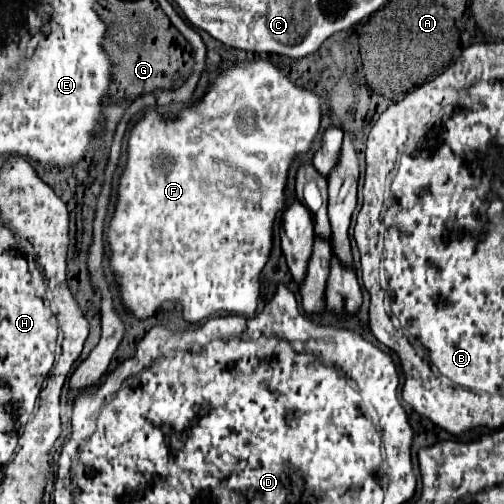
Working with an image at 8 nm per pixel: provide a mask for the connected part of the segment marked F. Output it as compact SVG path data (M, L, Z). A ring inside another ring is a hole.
M267 60L235 64L229 70L221 72L215 84L211 86L211 90L203 96L199 104L193 106L192 103L184 106L174 117L157 114L155 110L147 110L147 114L131 130L129 146L127 146L127 156L129 156L127 168L119 180L117 210L111 220L111 226L106 231L107 242L111 246L111 268L119 280L118 297L121 303L125 304L137 318L153 316L153 312L157 312L167 302L181 306L183 318L187 322L199 322L215 314L253 316L257 310L257 300L259 300L259 274L265 262L269 260L269 252L271 252L273 220L285 202L285 180L287 180L287 170L291 166L291 158L299 152L309 150L311 142L317 136L319 122L321 122L319 96L295 86L285 74L281 74L281 70L275 64Z

